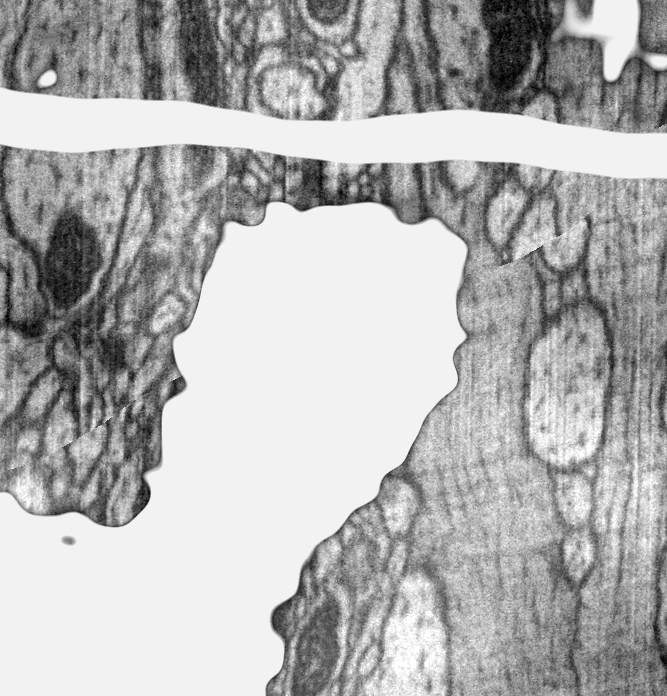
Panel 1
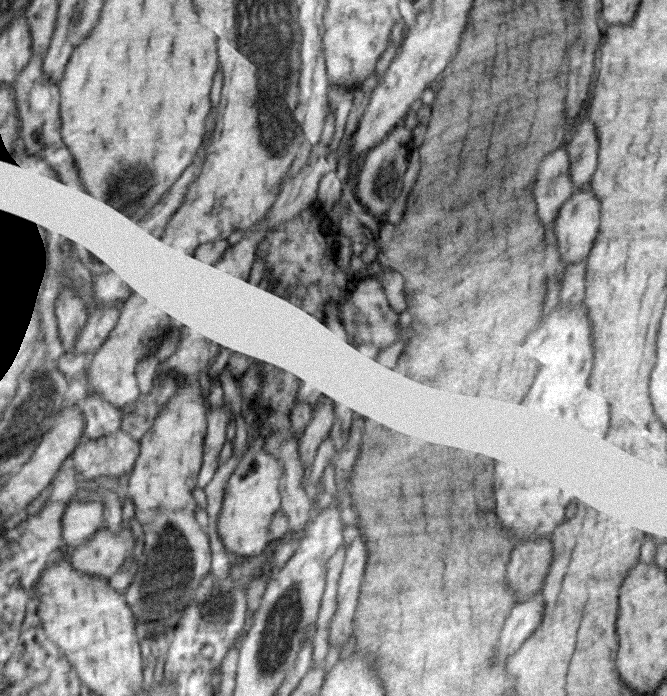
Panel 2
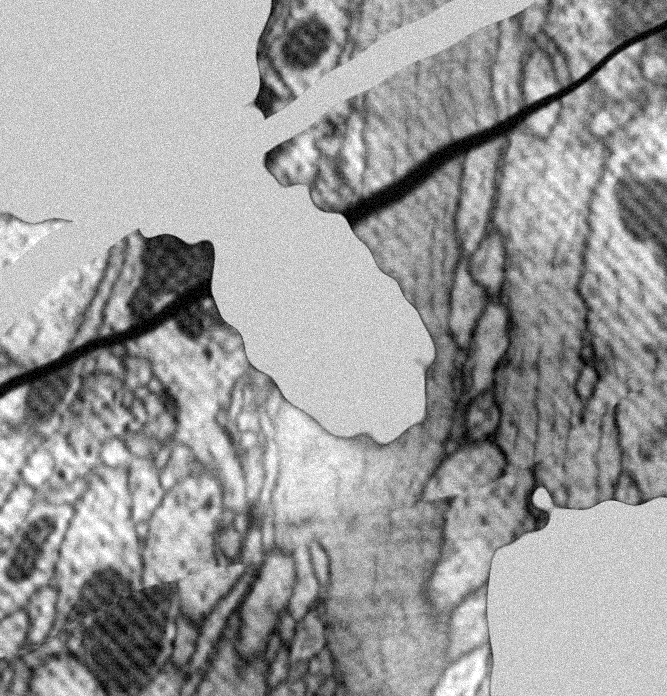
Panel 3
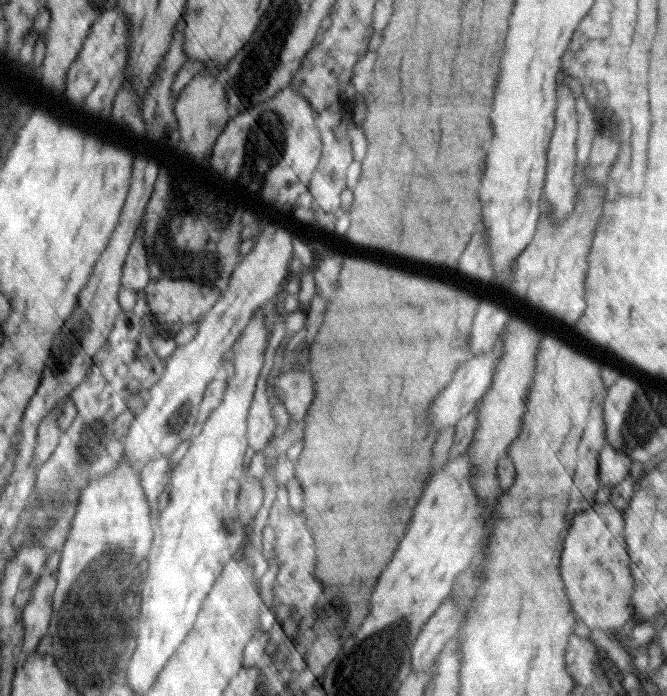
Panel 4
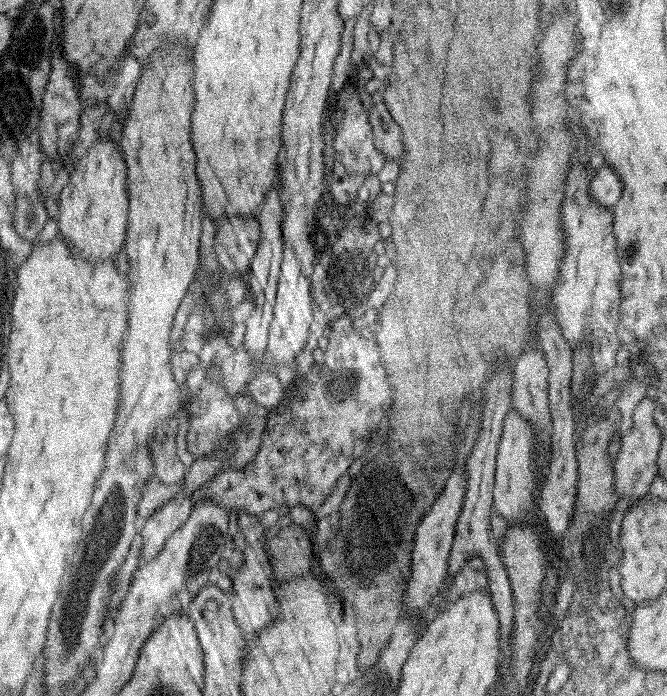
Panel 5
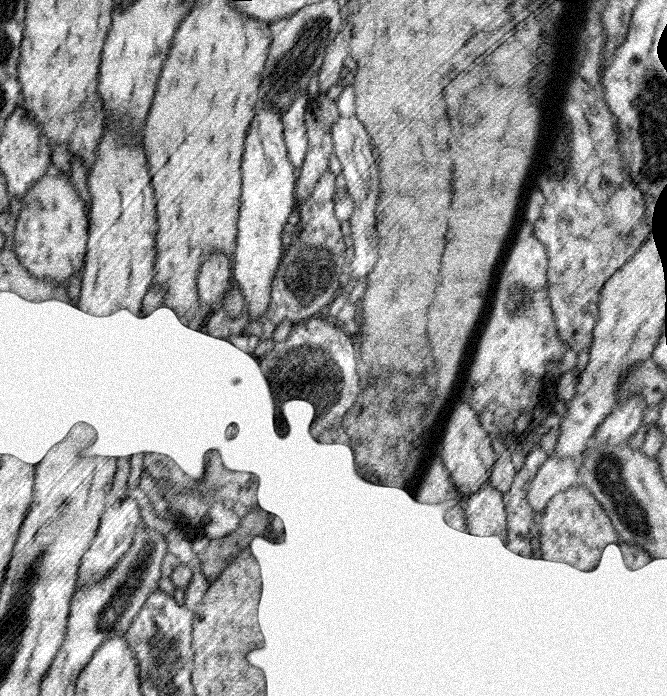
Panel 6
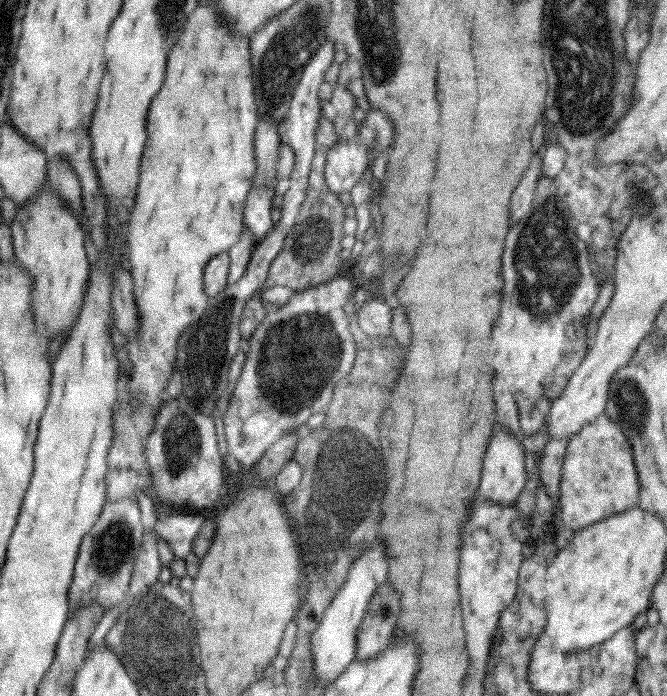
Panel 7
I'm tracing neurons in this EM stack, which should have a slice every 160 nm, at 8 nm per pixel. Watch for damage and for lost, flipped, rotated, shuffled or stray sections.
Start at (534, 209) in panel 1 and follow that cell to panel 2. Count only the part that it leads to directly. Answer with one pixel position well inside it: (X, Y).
(577, 224)

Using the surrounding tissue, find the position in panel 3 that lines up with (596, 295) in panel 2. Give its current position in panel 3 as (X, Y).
(518, 389)

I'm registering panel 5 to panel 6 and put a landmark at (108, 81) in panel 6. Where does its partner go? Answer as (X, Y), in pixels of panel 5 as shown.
(142, 87)

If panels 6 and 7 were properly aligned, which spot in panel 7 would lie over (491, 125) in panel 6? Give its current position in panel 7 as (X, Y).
(472, 56)

